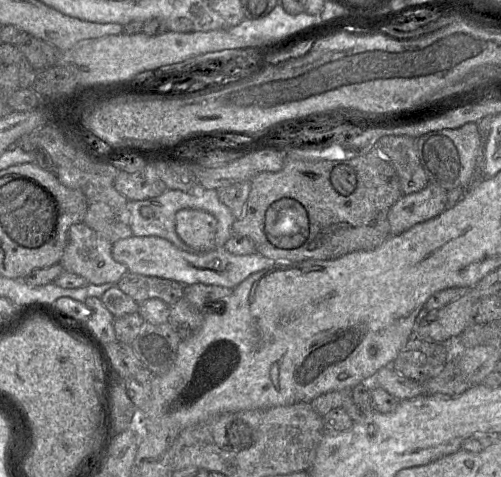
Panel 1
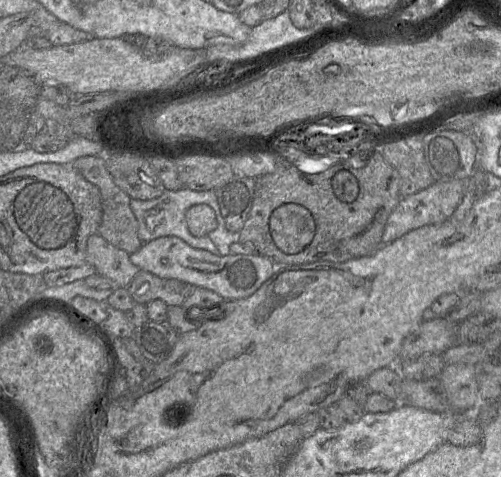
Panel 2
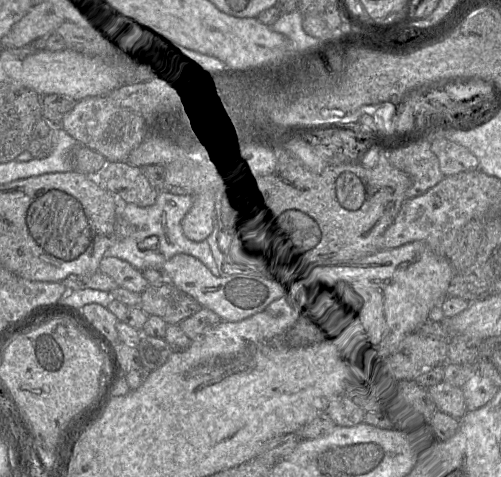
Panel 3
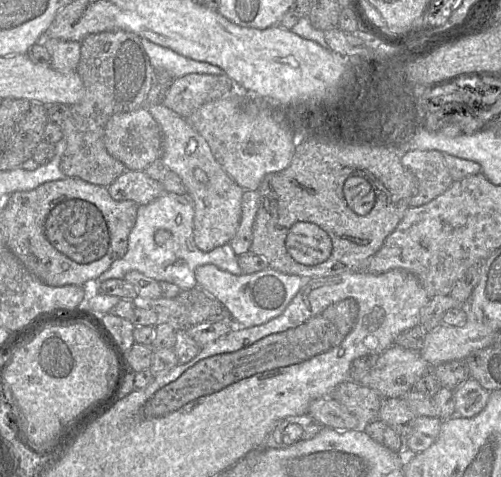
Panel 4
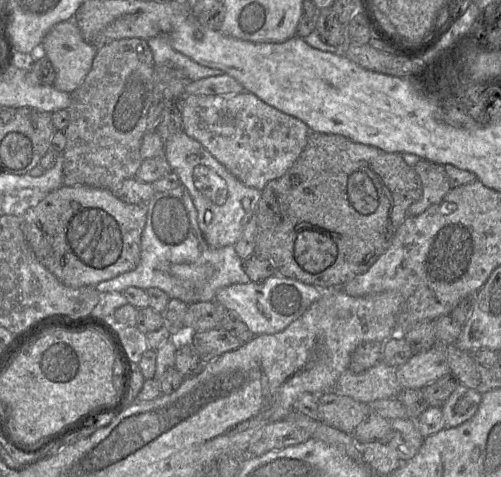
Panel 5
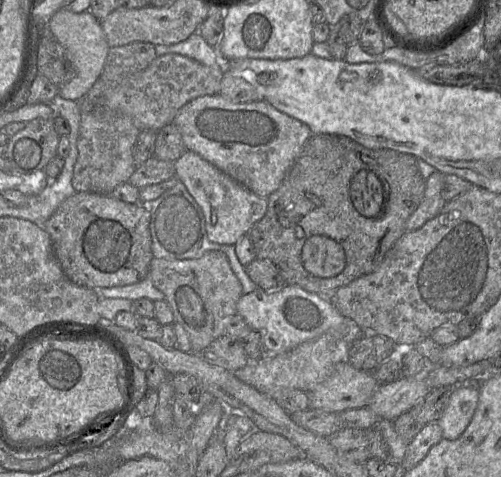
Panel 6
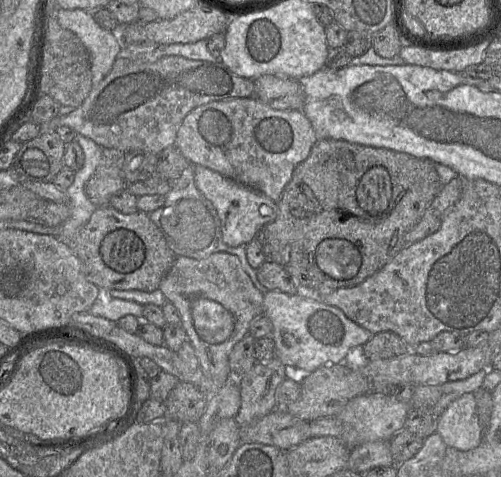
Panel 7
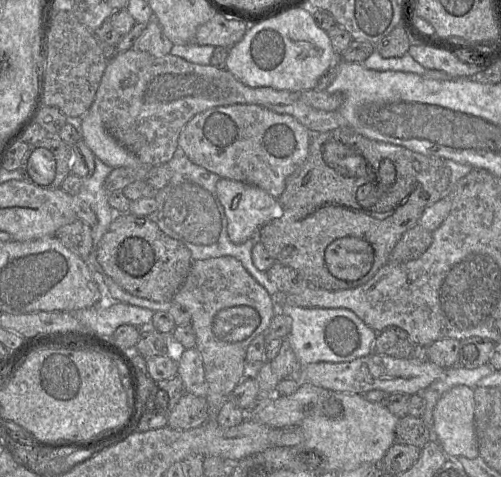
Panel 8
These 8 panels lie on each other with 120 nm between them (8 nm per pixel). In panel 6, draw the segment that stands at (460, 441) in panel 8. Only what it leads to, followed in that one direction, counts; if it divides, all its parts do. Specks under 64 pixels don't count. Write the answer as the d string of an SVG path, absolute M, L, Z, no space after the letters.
M479 385L454 387L442 416L437 421L442 429L442 438L456 440L472 420L479 400Z

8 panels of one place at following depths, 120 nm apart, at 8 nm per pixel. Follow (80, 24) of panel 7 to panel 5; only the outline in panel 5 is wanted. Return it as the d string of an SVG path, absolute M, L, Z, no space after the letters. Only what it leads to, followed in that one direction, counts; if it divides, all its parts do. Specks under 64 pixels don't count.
M74 19L54 25L45 35L40 54L45 55L55 70L53 86L72 93L91 69L97 48L87 43Z

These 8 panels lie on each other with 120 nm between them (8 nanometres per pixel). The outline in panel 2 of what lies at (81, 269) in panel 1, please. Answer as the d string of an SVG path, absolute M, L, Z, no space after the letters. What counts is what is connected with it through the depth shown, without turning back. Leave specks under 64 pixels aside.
M99 234L87 240L85 263L94 267L97 274L109 278L119 288L127 288L141 271L130 260L130 254L108 243Z

